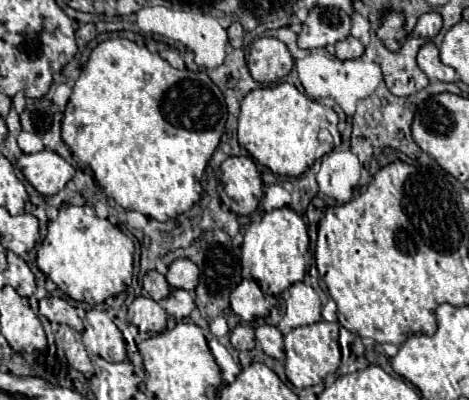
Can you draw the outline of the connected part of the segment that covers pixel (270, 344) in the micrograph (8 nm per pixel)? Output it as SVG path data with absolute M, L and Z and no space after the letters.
M262 325L255 329L255 339L257 346L268 355L278 361L284 361L284 335L272 327L272 325Z

